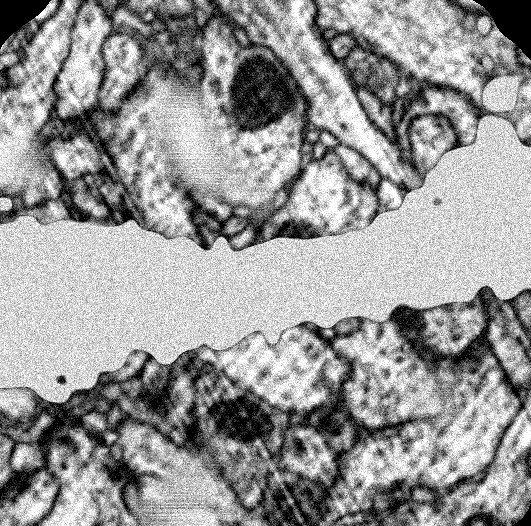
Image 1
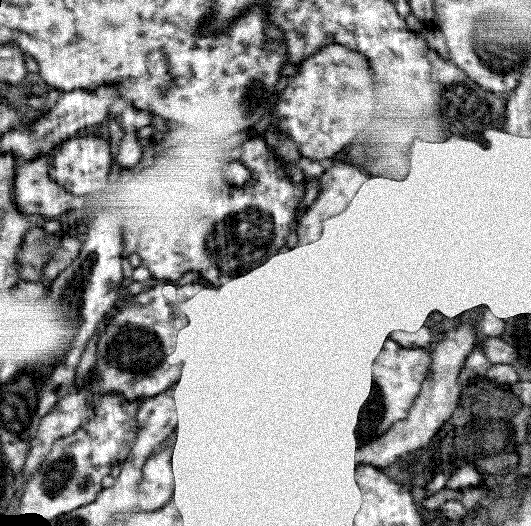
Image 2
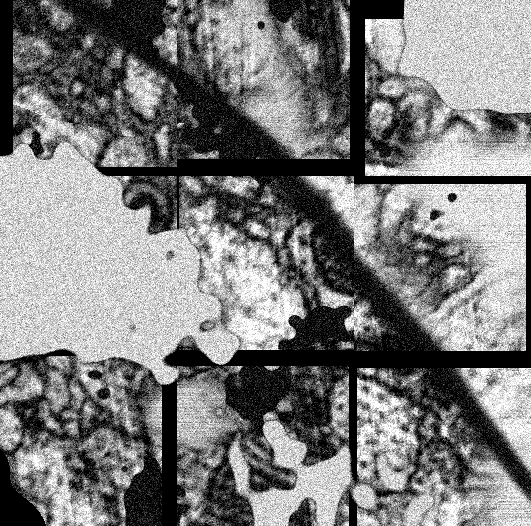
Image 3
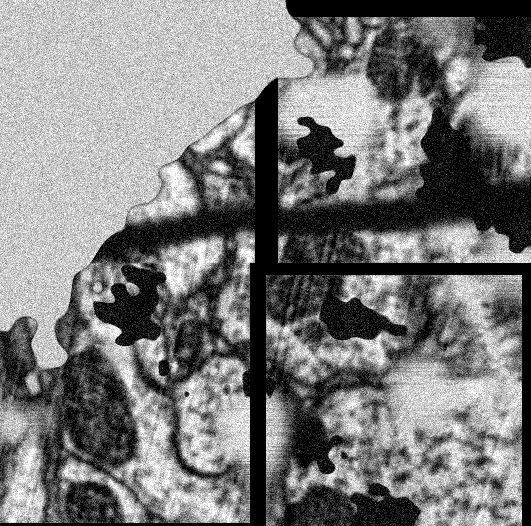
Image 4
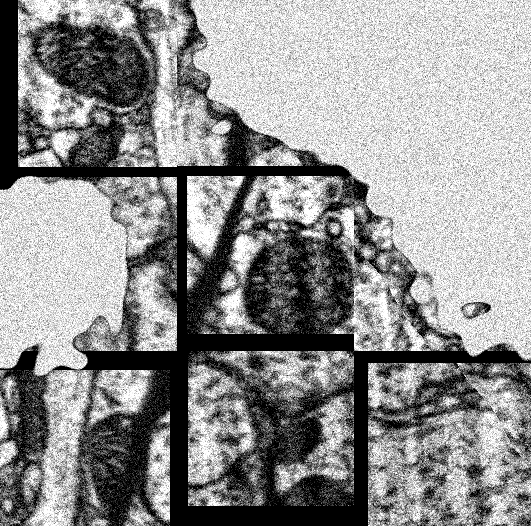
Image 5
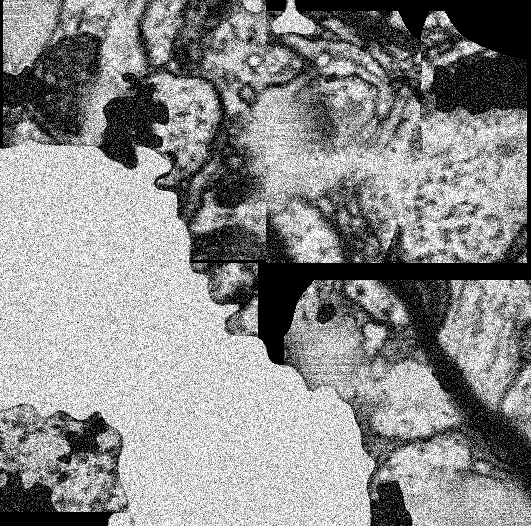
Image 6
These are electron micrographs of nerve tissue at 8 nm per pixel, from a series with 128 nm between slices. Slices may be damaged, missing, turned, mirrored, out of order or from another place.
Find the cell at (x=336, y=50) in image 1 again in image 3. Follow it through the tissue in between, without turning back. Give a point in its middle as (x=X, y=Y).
(x=394, y=87)

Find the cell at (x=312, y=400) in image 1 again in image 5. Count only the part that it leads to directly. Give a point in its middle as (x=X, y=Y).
(x=178, y=156)

